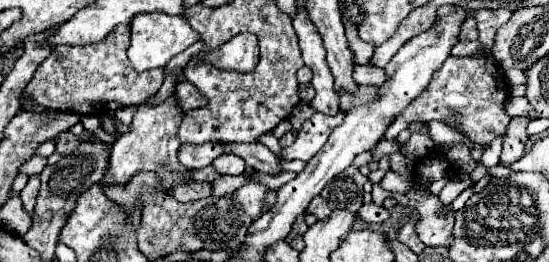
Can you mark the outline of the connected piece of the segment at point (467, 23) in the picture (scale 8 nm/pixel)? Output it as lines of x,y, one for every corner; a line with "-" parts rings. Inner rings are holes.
467,17
463,21
459,39
463,39
463,41
477,41
477,25
475,25
475,19
473,17

